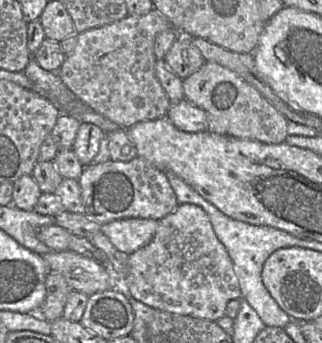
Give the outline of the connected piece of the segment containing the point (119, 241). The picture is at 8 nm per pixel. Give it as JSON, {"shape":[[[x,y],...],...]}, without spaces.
{"shape":[[[122,218],[101,224],[102,232],[121,252],[131,254],[147,245],[158,227],[158,220]]]}

